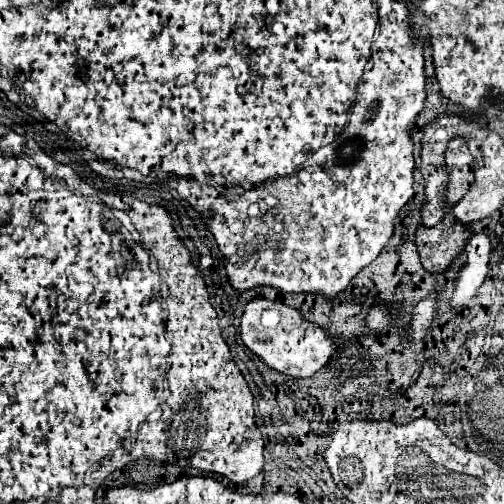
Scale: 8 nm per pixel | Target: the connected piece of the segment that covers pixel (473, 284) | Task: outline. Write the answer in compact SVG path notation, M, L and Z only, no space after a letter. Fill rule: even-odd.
M478 232L468 240L466 246L466 264L460 266L458 276L454 278L454 292L448 298L450 310L462 310L470 304L470 300L476 296L478 288L482 286L488 270L490 270L490 254L492 244L490 236L486 232Z

